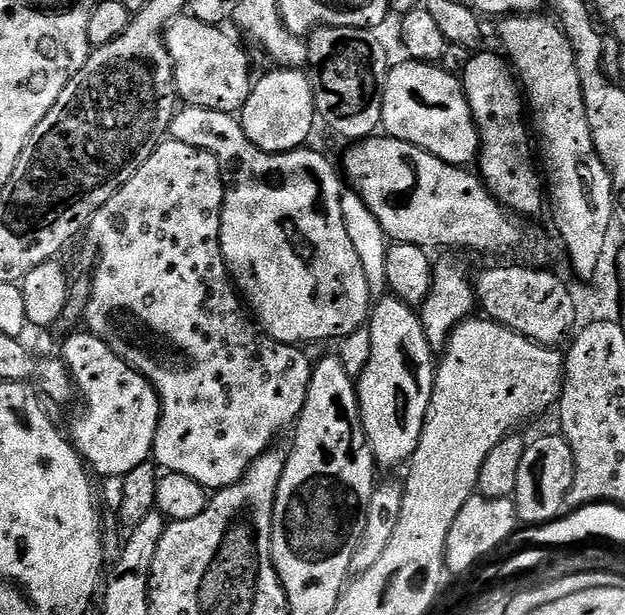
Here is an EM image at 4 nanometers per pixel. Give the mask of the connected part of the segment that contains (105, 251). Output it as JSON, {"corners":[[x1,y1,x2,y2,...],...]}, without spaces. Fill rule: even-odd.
{"corners":[[169,138,163,139,155,148,154,152,148,157,141,166,136,170,136,174,132,174,132,178,128,178,128,182,124,182,124,186,120,186,120,190,116,194,112,194,112,198,108,198,108,202,104,202,104,206,100,206,100,210,92,217,88,225,88,236,94,239,94,244,98,247,98,265,93,265,92,279,90,281,90,301,86,304,86,314,84,317,85,327,96,338,100,338,108,347,115,352,115,354,122,360,128,362,128,366,132,366,141,376,143,376,150,385,156,390,158,395,158,402,162,407,162,413,158,419,158,429,156,430,156,438,154,439,154,451,152,453,152,460,159,469,167,472,175,472,176,474,184,474,186,478,199,484,205,490,217,490,219,488,227,488,232,486,241,478,241,476,248,470,248,466,256,458,260,458,265,452,271,451,274,439,281,434,282,431,289,429,291,425,297,421,298,415,302,412,302,407,306,401,308,394,308,382,310,381,310,370,312,367,312,360,309,360,301,351,301,347,293,344,281,344,276,342,271,336,263,334,251,321,248,319,247,313,244,311,243,305,240,303,239,293,236,291,229,272,226,271,226,263,222,257,222,247,220,246,220,226,222,225,222,203,226,197,226,187,222,185,222,175,220,174,220,166,218,160,212,154,208,154,204,150,200,150,196,146,188,146,179,140,172,140]]}

